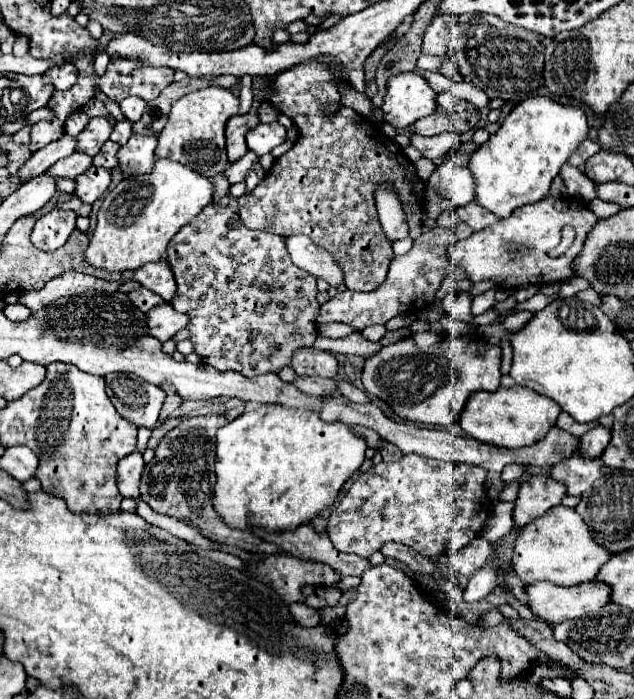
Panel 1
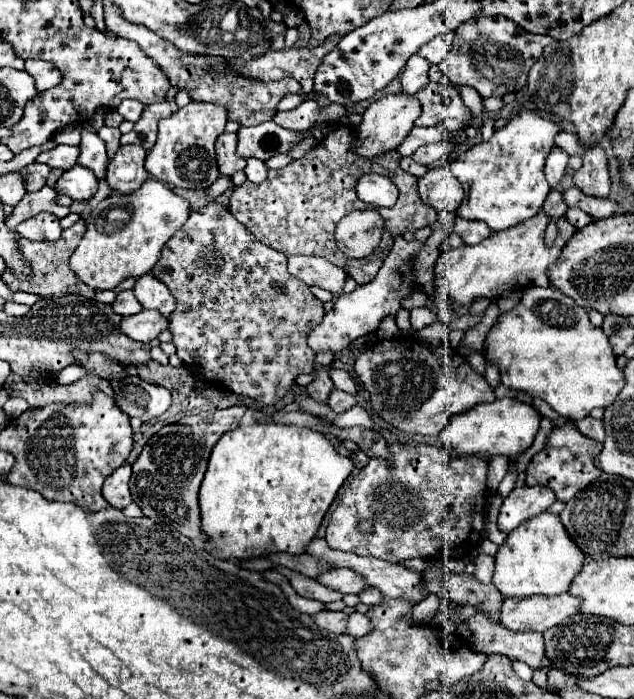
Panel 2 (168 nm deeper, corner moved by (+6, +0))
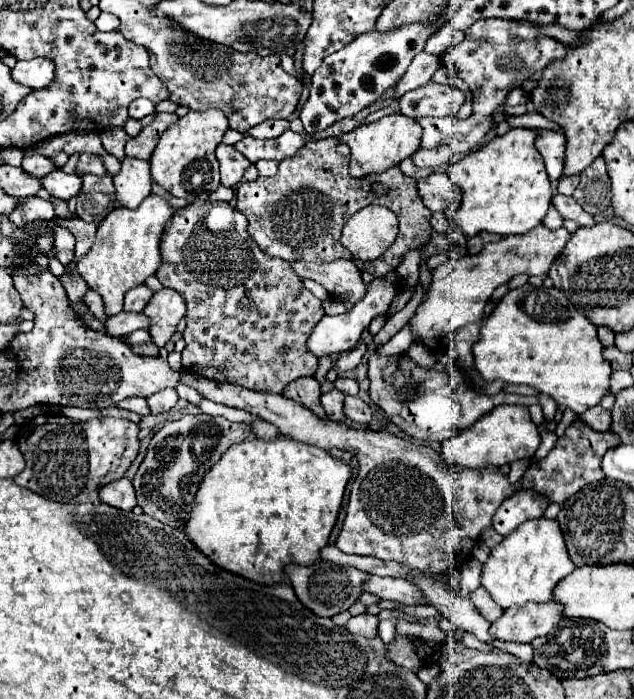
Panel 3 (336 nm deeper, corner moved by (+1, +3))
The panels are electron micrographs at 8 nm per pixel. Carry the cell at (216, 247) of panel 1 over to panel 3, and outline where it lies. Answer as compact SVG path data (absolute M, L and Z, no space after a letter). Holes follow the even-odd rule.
M190 204L182 210L178 210L170 224L166 226L164 230L164 236L162 236L162 242L160 242L160 250L162 250L162 266L160 270L156 272L158 280L162 282L162 286L166 288L172 288L176 292L182 294L182 298L186 300L186 330L182 334L182 338L186 340L186 348L182 350L182 366L184 370L192 372L192 374L198 374L198 376L204 376L204 378L210 378L210 380L216 380L216 382L228 382L228 384L238 384L238 386L244 386L248 390L258 390L258 392L272 392L272 394L282 394L284 388L300 378L300 376L314 376L316 374L316 368L318 368L318 358L306 348L306 340L312 332L312 328L322 320L324 316L324 308L322 308L322 302L310 292L304 288L302 284L302 278L296 276L296 272L292 270L290 262L282 262L282 260L276 260L272 256L268 256L260 246L256 246L256 242L250 238L248 230L246 230L246 216L242 212L238 212L236 208L232 208L230 204Z

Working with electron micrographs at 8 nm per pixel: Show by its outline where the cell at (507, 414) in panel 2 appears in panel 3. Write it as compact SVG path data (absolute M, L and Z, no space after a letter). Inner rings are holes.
M504 404L504 406L492 408L480 420L476 420L470 428L460 430L452 438L448 438L442 444L442 456L446 464L450 466L454 464L460 464L466 468L480 468L486 464L502 466L502 464L510 464L514 460L532 456L538 444L540 444L540 432L528 414L528 408Z

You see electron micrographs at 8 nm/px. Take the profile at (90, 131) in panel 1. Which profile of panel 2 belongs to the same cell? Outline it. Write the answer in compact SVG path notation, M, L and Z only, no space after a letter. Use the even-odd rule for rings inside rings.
M57 145L55 149L41 153L35 161L37 161L37 163L51 165L51 169L59 167L59 169L65 169L65 171L67 171L67 169L71 169L71 167L77 163L77 157L79 157L79 147Z

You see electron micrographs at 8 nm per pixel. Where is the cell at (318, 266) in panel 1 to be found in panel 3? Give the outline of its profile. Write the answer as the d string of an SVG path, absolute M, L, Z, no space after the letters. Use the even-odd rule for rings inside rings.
M332 260L332 262L292 262L294 272L300 278L310 278L322 284L338 300L352 304L366 294L366 284L362 282L360 270L352 260Z

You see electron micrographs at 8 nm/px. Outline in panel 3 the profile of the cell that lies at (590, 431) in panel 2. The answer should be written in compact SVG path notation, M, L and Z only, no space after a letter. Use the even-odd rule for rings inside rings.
M594 406L594 408L588 408L584 414L580 414L580 420L586 422L592 430L596 432L606 432L610 430L610 410L604 410L602 406Z

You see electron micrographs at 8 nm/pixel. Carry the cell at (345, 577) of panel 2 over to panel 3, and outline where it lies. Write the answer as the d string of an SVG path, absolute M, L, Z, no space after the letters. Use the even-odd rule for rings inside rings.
M370 576L362 584L362 590L378 598L386 598L386 600L402 602L402 604L416 604L416 586L412 586L406 578Z

